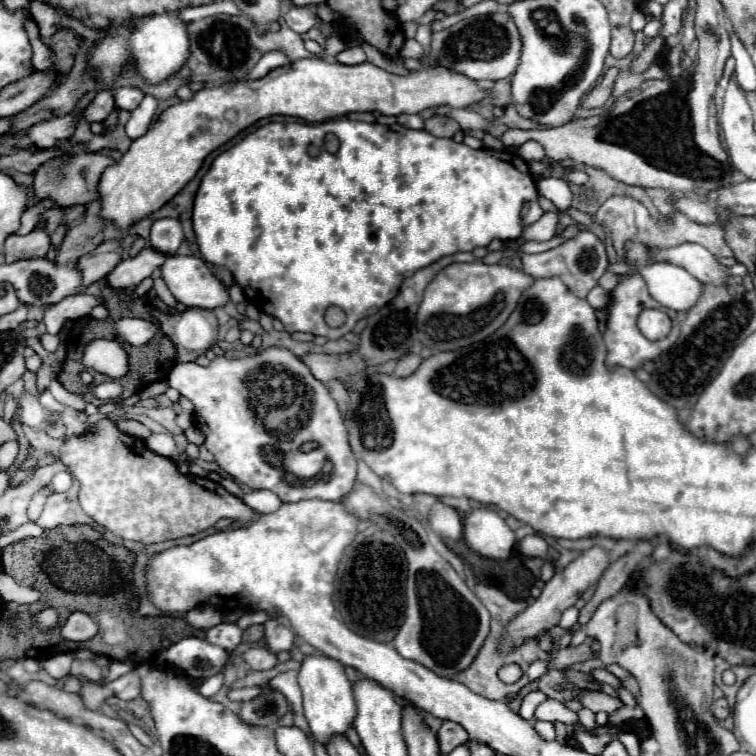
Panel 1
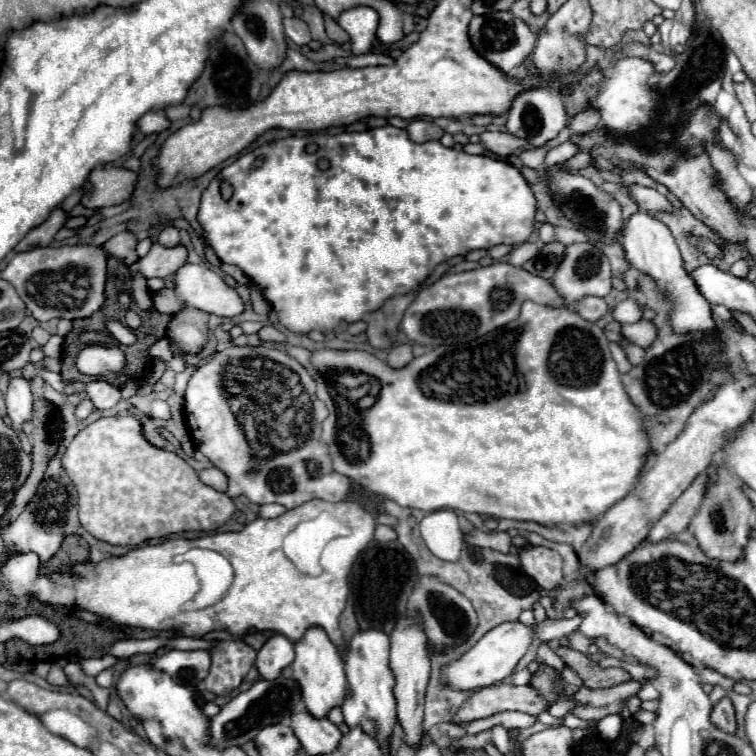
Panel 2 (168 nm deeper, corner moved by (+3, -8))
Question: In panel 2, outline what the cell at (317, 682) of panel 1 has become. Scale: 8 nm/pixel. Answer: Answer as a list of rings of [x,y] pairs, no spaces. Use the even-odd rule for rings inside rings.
[[[319,627],[307,629],[303,639],[295,643],[295,661],[291,663],[291,673],[301,689],[301,703],[305,711],[315,719],[325,719],[327,713],[335,707],[341,707],[349,695],[345,679],[345,663],[335,645],[325,635],[325,631]]]

